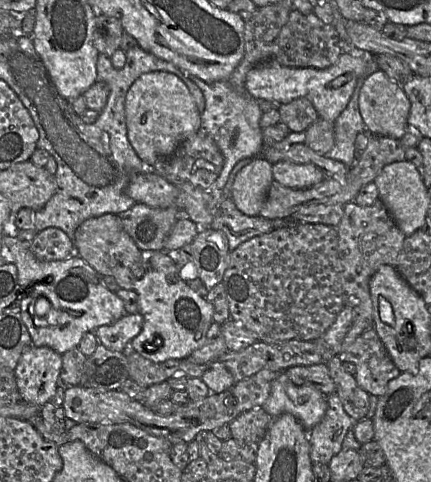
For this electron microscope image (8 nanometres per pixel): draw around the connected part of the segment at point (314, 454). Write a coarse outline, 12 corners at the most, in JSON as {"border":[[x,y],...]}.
{"border":[[336,394],[307,431],[313,463],[328,464],[357,422]]}

